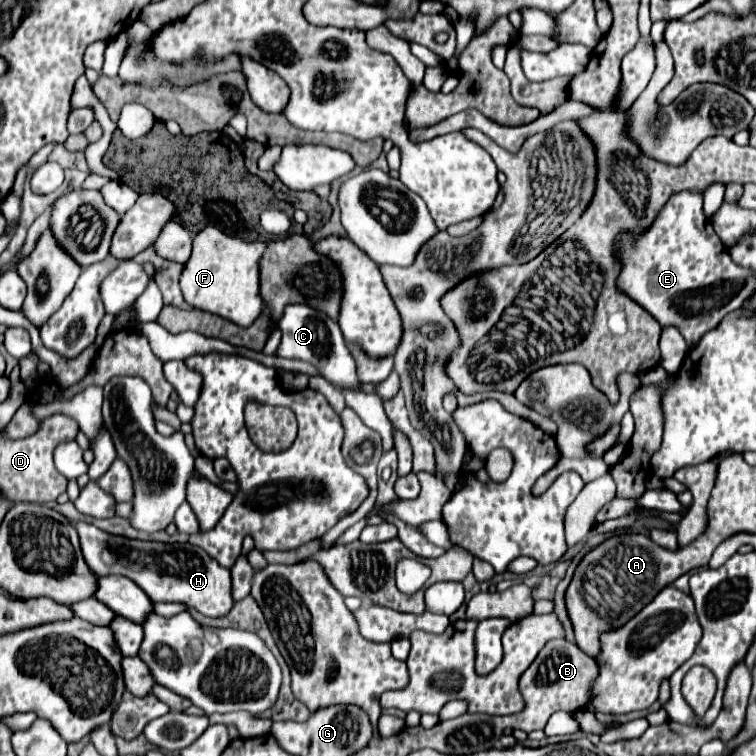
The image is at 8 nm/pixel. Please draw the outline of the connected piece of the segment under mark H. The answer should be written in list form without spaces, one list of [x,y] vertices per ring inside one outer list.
[[[84,521],[74,523],[74,529],[80,537],[84,561],[96,575],[124,575],[132,579],[152,601],[184,603],[186,607],[192,607],[206,617],[222,617],[234,605],[230,571],[220,567],[216,559],[212,559],[200,547],[190,543],[162,545],[116,537]]]

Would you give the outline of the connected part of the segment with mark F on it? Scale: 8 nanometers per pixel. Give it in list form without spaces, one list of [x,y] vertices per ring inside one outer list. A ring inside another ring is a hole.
[[[204,227],[194,237],[192,255],[180,275],[180,289],[186,303],[194,309],[220,315],[242,327],[252,325],[264,307],[258,281],[258,261],[264,253],[264,247],[264,243],[246,243],[242,239],[224,235],[216,227]]]

